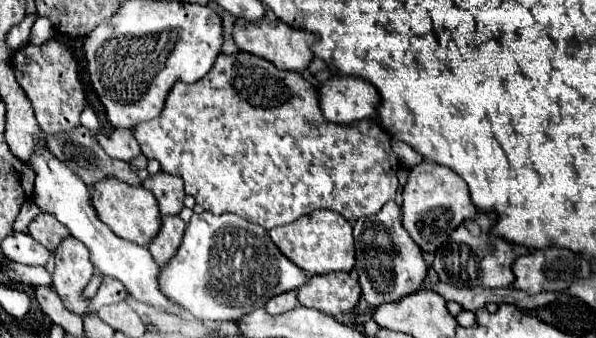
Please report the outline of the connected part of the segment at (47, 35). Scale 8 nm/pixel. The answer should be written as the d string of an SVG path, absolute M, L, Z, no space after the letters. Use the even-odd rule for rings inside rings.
M38 17L36 19L36 23L34 23L34 27L32 27L32 33L30 33L30 43L36 43L36 45L40 45L40 43L44 43L44 41L48 41L48 39L52 39L54 37L54 29L50 27L50 19L46 19L46 17Z

